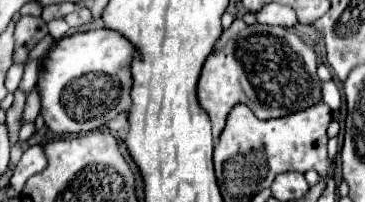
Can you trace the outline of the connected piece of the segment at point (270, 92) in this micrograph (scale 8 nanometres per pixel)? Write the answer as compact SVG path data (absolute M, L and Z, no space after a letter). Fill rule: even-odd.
M235 19L215 43L215 53L203 63L197 101L213 125L213 137L219 139L231 105L245 103L259 119L285 117L321 101L321 81L317 77L317 55L291 29L275 25L247 25Z

